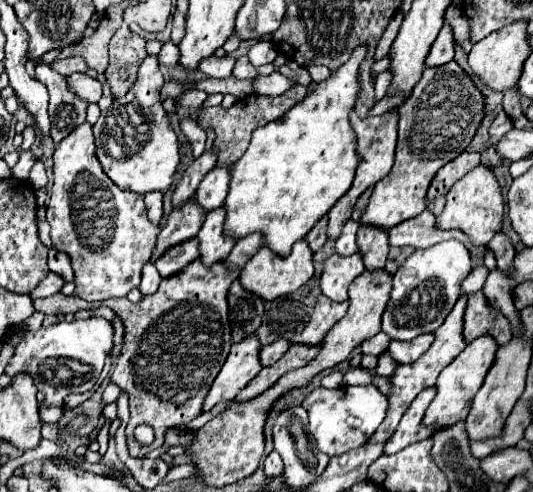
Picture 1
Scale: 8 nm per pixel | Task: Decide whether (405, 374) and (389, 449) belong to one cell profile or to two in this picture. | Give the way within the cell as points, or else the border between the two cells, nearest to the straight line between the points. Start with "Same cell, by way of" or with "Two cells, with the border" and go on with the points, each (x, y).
Two cells, with the border (383, 444), (392, 437), (396, 427), (398, 427), (398, 423), (402, 420), (402, 415), (408, 410), (412, 401), (424, 389), (436, 386)

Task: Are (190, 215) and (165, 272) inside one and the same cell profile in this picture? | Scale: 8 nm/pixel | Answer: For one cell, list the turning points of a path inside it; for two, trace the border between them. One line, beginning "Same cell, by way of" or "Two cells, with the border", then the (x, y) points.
Two cells, with the border (154, 264), (168, 249), (196, 238)

